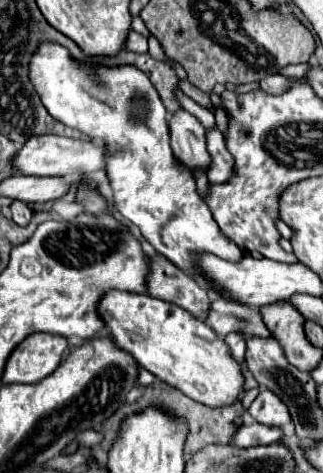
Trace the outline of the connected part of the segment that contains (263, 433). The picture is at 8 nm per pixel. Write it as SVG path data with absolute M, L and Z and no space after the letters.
M253 422L253 424L239 426L231 438L231 444L239 448L251 448L251 446L261 446L261 444L273 444L281 436L283 436L281 428L269 428L265 424Z

